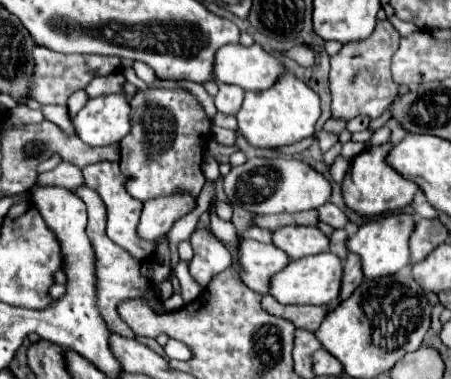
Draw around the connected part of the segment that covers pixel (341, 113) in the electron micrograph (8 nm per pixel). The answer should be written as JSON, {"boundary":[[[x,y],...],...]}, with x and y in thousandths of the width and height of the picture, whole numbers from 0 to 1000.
{"boundary":[[[860,53],[834,63],[820,100],[767,116],[758,132],[732,153],[732,243],[736,243],[736,311],[776,322],[789,306],[838,311],[882,253],[882,222],[865,201],[865,158],[882,132],[887,90]]]}

